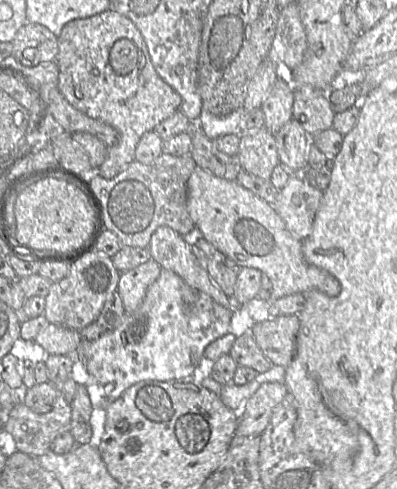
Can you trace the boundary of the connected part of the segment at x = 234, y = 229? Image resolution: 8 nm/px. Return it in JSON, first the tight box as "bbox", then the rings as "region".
{"bbox":[187,166,341,304],"region":[[[196,166],[187,181],[187,210],[195,227],[199,228],[203,238],[240,267],[253,267],[265,274],[272,284],[272,294],[267,300],[269,304],[275,300],[294,293],[305,293],[315,289],[330,297],[338,296],[341,291],[339,281],[329,272],[309,264],[302,252],[302,240],[298,240],[289,232],[284,221],[274,207],[244,188],[237,181],[218,177],[205,169]]]}

